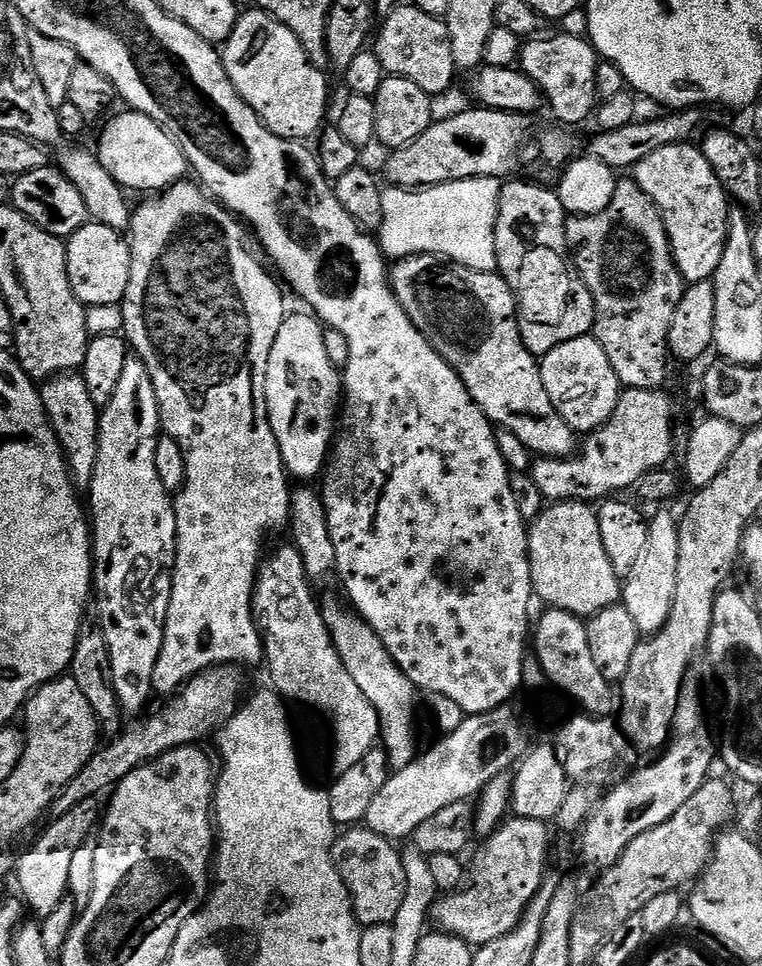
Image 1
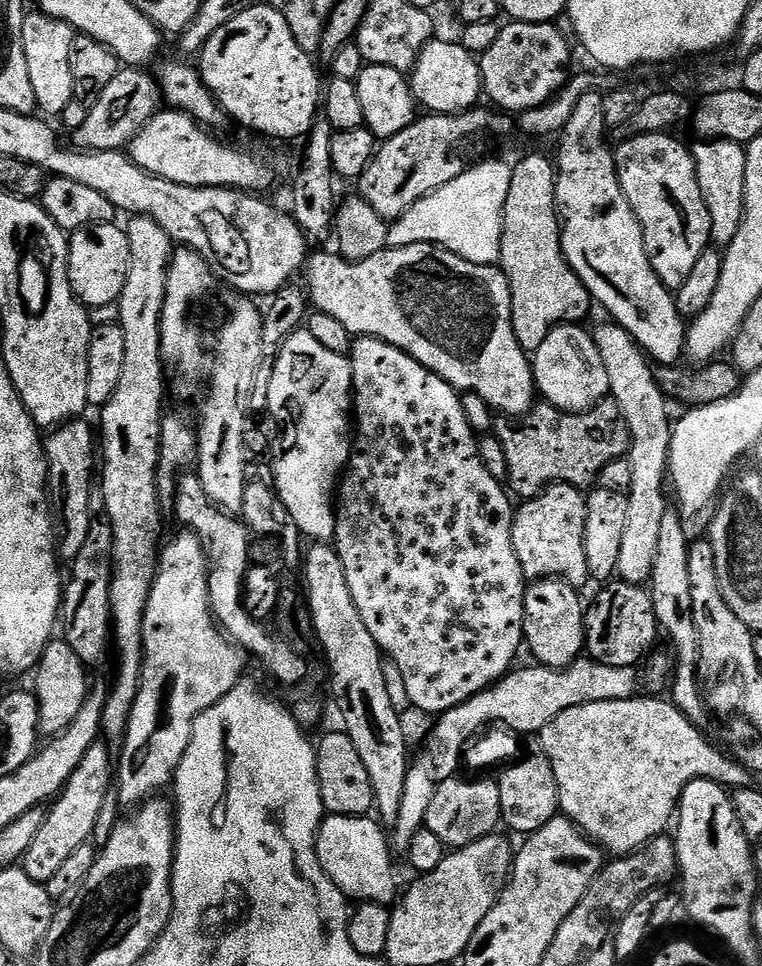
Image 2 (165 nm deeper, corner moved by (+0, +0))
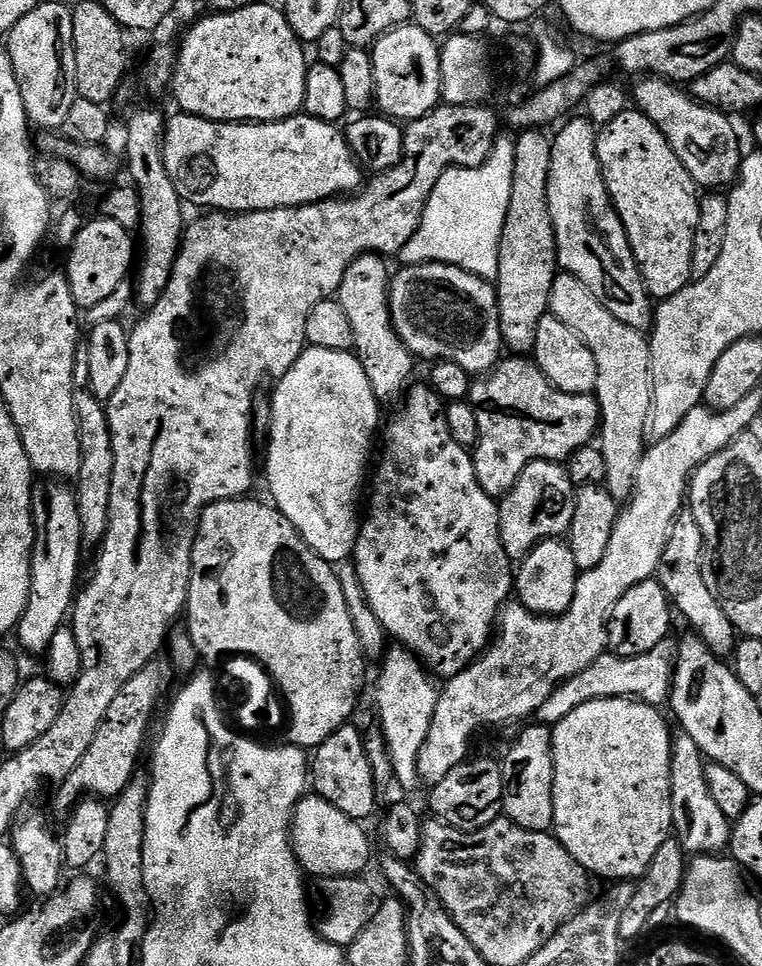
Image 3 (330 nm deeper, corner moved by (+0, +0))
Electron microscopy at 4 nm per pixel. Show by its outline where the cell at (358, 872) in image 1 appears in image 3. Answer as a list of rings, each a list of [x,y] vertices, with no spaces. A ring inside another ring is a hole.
[[[315,794],[305,795],[292,818],[292,849],[305,873],[319,878],[358,876],[367,873],[372,860],[372,844],[364,833],[365,825],[352,820],[342,810]]]

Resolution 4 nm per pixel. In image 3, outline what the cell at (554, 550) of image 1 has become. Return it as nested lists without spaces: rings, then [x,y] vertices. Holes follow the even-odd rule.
[[[539,458],[529,462],[522,470],[516,487],[503,497],[500,504],[500,537],[508,556],[517,555],[516,544],[535,546],[541,540],[559,537],[571,529],[578,488],[572,483],[567,467],[556,463],[560,462]]]

